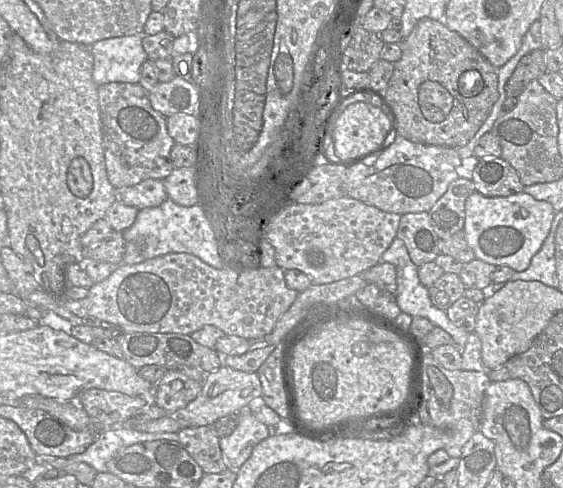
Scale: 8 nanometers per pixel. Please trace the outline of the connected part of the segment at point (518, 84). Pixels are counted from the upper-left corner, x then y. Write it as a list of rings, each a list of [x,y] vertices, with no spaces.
[[[544,49],[526,53],[505,83],[505,100],[502,105],[502,113],[511,111],[517,105],[518,99],[527,85],[538,80],[547,71]]]

